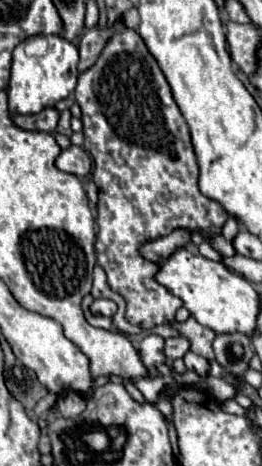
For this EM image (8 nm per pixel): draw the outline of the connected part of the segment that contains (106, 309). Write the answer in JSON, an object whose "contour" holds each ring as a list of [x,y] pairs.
{"contour":[[[95,299],[91,305],[91,313],[93,315],[105,315],[105,317],[113,317],[117,311],[117,305],[109,299]]]}

